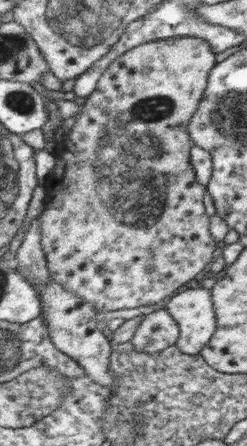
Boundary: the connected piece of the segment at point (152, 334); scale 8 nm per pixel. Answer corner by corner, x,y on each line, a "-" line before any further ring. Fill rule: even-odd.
162,308
143,316
128,344
137,353
153,354
174,345
177,339
177,324

